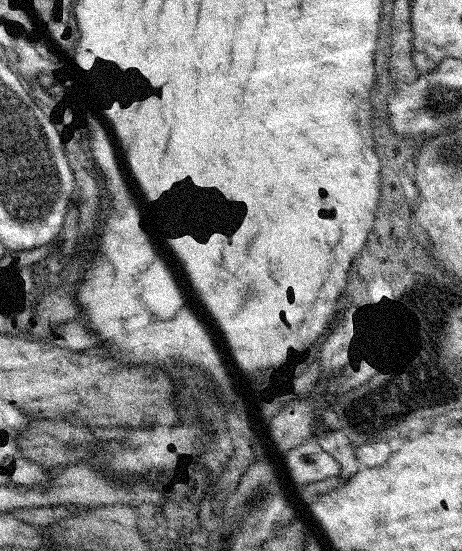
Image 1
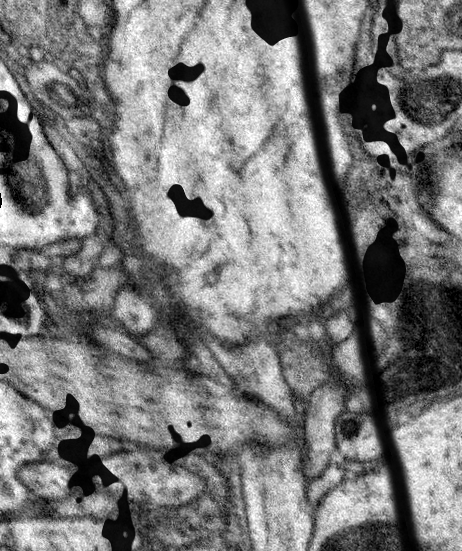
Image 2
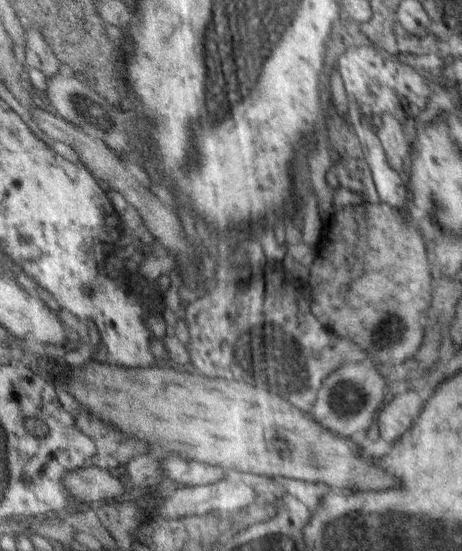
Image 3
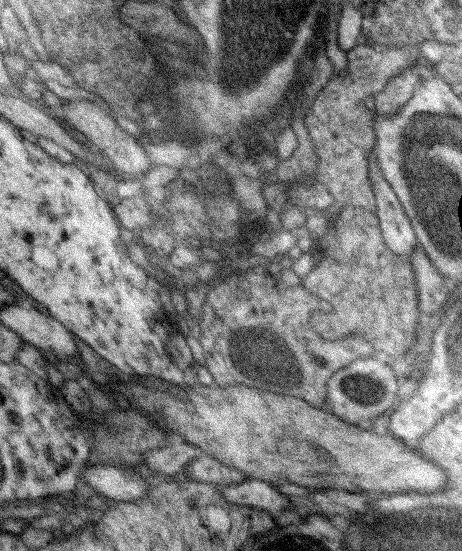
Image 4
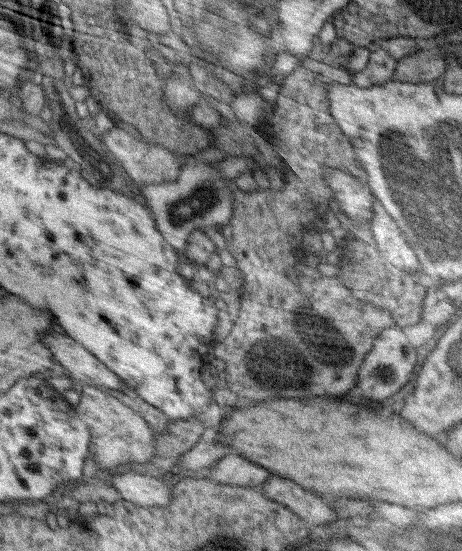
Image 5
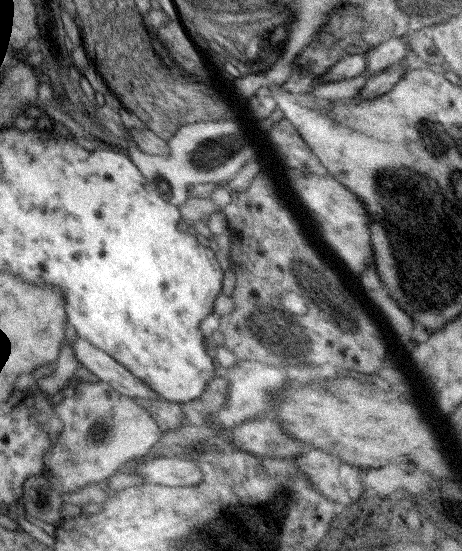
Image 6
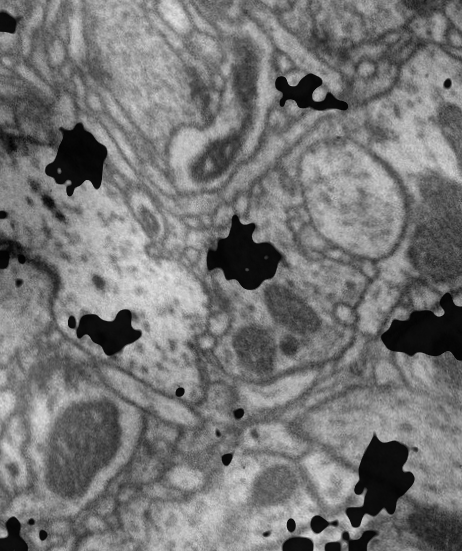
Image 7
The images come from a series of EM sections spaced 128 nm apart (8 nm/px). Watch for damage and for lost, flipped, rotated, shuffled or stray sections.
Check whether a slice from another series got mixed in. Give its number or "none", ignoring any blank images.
none

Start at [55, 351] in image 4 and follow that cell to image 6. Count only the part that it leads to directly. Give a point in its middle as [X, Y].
[108, 370]

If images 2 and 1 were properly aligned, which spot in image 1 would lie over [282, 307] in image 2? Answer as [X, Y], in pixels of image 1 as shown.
[235, 330]

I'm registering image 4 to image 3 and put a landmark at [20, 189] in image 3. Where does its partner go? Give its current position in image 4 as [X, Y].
[27, 199]

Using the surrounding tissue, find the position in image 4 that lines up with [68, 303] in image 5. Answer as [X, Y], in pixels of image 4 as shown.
[56, 287]

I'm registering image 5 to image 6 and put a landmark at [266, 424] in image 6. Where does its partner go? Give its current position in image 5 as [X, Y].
[255, 447]

